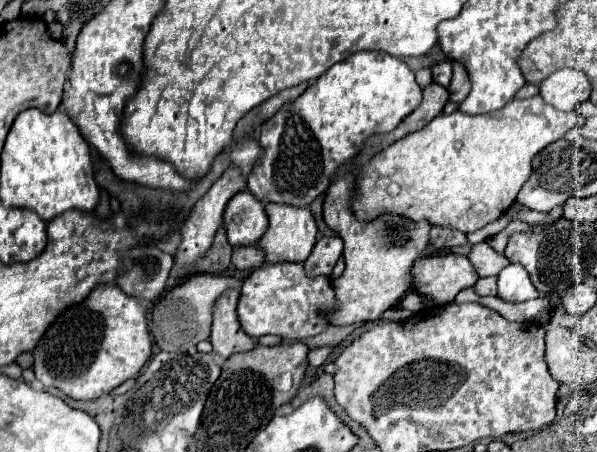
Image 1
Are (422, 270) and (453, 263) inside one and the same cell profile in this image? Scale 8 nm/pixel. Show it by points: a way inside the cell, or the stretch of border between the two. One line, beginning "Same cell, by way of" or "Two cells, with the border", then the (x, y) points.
Same cell, by way of (447, 269)

